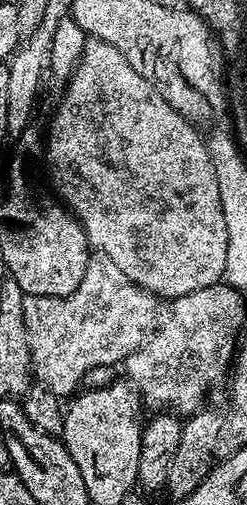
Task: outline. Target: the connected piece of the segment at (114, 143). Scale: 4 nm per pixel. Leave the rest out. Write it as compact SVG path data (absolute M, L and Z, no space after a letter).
M89 39L82 51L76 67L69 73L70 81L66 84L66 93L50 120L50 129L44 132L44 152L46 148L46 168L50 171L50 184L53 195L80 222L86 231L86 240L95 253L107 256L112 264L136 286L154 293L163 301L169 302L184 294L192 294L192 290L204 290L208 286L219 283L224 277L224 262L228 262L228 225L224 220L198 220L194 216L194 204L182 204L182 188L170 188L170 136L174 134L174 116L178 112L162 95L136 70L132 70L128 58L120 54L111 44L102 40Z

